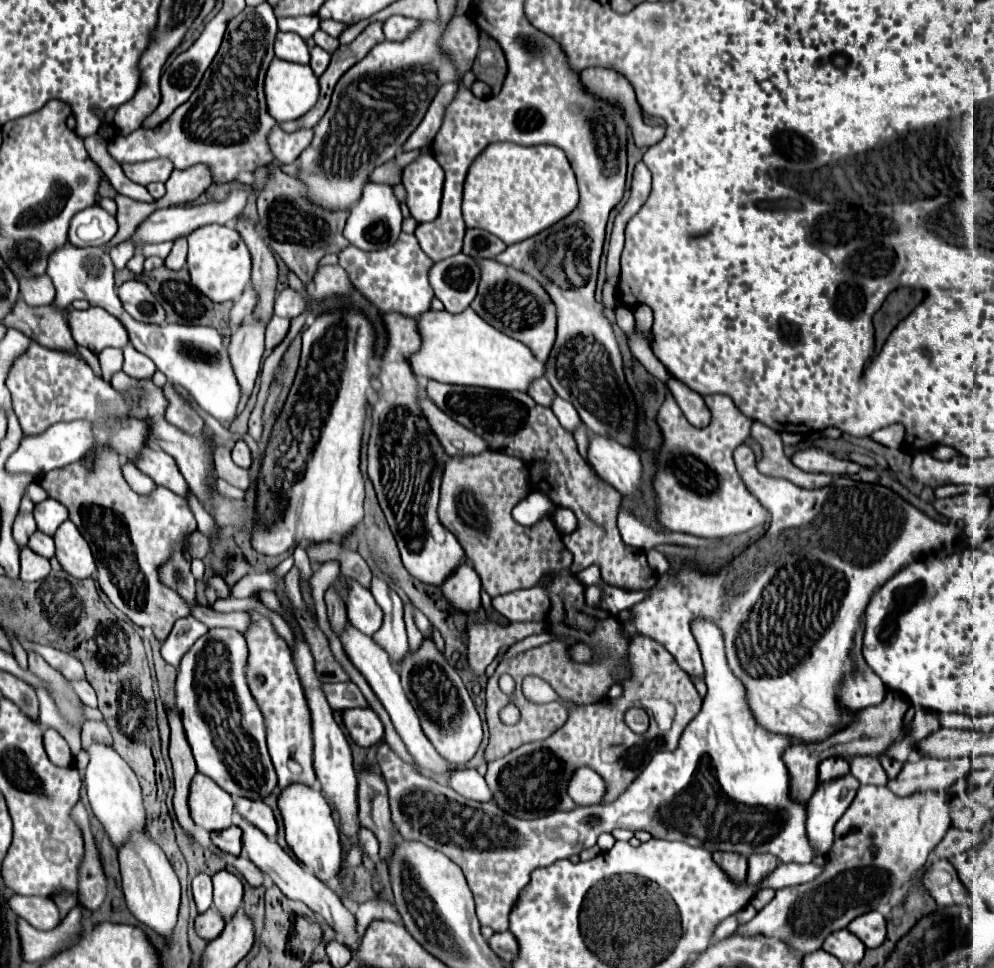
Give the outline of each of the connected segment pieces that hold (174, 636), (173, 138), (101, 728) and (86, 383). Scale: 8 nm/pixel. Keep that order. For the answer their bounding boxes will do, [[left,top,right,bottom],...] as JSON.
[[162,616,208,668],[108,2,276,184],[82,720,112,748],[6,342,146,462]]

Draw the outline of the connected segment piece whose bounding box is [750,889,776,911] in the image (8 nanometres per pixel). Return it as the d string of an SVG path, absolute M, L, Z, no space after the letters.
M772 889L759 890L754 895L750 903L756 908L757 911L760 911L772 900L772 898L774 898L775 892L776 891Z

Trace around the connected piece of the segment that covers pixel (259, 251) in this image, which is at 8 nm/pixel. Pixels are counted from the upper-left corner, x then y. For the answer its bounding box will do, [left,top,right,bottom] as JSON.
[234,218,276,322]

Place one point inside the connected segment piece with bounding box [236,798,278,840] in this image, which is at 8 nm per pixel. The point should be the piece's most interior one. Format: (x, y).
(259, 814)

